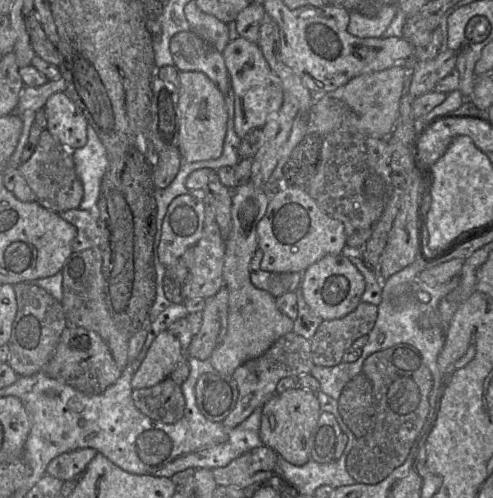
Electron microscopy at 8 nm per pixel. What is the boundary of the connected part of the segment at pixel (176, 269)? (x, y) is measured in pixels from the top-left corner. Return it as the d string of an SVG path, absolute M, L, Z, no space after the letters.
M194 247L188 248L178 261L166 268L163 289L172 304L183 303L183 289L189 283L194 264Z

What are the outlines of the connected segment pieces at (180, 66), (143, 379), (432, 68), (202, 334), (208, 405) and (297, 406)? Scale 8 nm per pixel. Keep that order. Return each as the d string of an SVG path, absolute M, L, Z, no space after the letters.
M191 31L173 36L170 51L178 71L203 73L225 96L230 77L222 53Z
M170 331L157 334L133 374L132 389L152 387L169 377L183 353L180 341Z
M447 49L431 60L414 62L410 73L409 93L417 98L433 91L436 83L455 69L455 53Z
M215 296L205 299L202 311L202 325L199 332L193 336L187 349L189 356L199 360L207 360L217 346L220 331L220 317Z
M208 372L198 378L195 395L202 415L210 421L222 422L236 405L238 386L232 375Z
M299 387L276 393L261 407L258 429L260 439L263 445L273 449L289 463L302 466L310 459L310 437L315 430L320 413L317 395L311 390Z

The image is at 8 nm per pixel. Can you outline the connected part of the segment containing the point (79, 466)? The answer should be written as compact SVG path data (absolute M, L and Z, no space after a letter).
M91 447L64 452L48 463L46 473L63 481L77 480L97 453Z

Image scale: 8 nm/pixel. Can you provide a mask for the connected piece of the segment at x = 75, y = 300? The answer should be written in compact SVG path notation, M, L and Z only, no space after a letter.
M93 247L81 251L72 251L61 270L63 276L62 306L70 325L80 326L98 333L108 345L110 352L120 368L125 368L129 362L128 341L130 336L124 333L111 318L105 302L103 261L100 247Z

